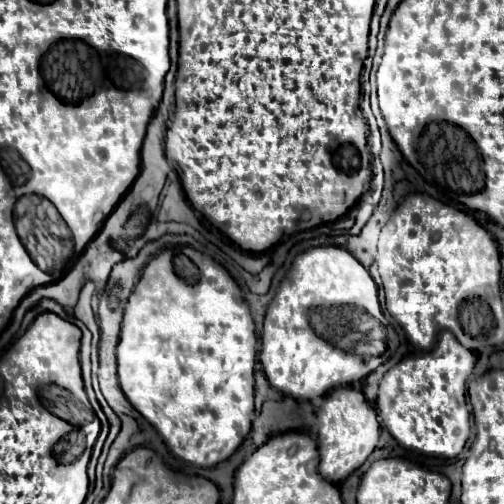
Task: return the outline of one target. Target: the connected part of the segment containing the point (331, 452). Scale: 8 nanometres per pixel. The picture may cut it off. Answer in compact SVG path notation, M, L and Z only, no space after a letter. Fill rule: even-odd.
M335 388L325 396L317 412L317 420L319 420L319 474L327 482L340 484L375 450L379 440L377 414L367 404L363 392L353 388Z

